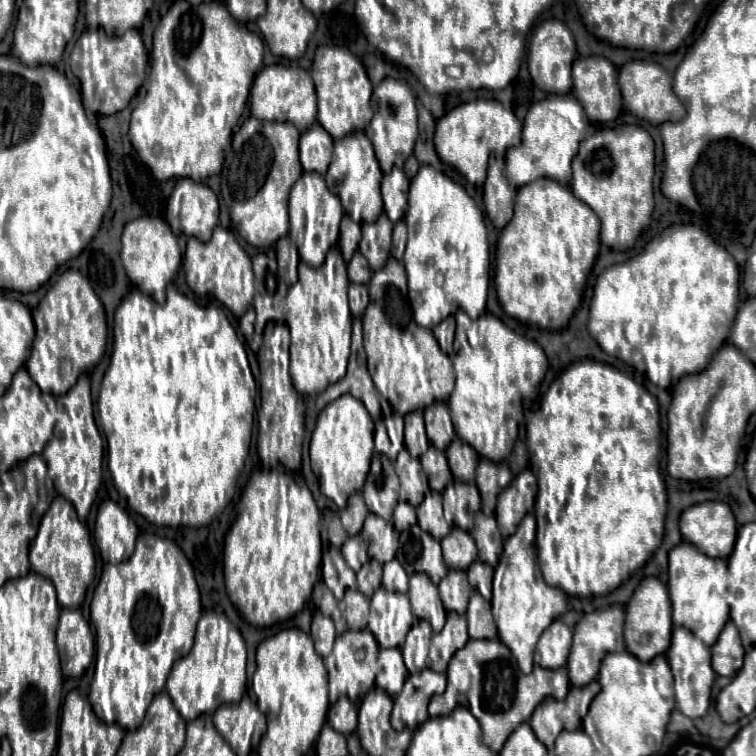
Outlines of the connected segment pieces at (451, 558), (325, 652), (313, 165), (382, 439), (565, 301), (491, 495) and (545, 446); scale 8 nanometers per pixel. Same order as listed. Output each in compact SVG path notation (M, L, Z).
M453 528L441 540L441 546L443 546L445 564L453 570L467 570L469 564L475 562L475 558L477 558L475 540L461 528Z
M315 612L313 624L311 624L311 638L315 642L315 652L319 656L329 656L333 642L335 642L335 626L333 620L321 612Z
M313 124L313 128L301 134L299 142L301 166L305 172L325 174L327 166L333 158L333 138L321 128L321 124Z
M383 417L381 422L375 422L374 449L376 452L387 456L391 450L391 440L387 436L387 430L385 430L385 418Z
M539 178L535 182L529 182L525 186L521 186L517 190L517 198L515 198L515 212L513 212L513 218L511 222L501 230L499 234L499 240L497 240L497 262L495 262L495 286L497 286L497 296L499 296L499 302L503 306L503 310L511 316L511 318L517 318L525 324L533 324L533 326L541 326L541 328L547 328L547 330L559 330L563 326L567 326L569 318L573 316L575 308L579 306L579 300L581 300L581 292L585 288L585 282L587 282L587 274L592 271L593 262L595 262L595 256L599 252L599 220L597 220L597 214L581 200L577 200L573 196L573 192L567 188L567 186L561 186L557 184L555 180L551 178Z
M481 460L477 468L477 488L481 492L481 508L487 516L495 512L499 492L511 482L513 475L506 463Z
M591 358L579 360L570 364L561 373L559 378L549 386L547 394L541 398L537 410L527 410L527 448L530 454L531 471L537 478L536 495L536 547L538 563L543 574L543 579L549 586L557 586L569 596L579 598L591 598L591 596L603 596L613 592L627 576L641 568L651 554L657 550L657 546L663 540L663 524L667 514L667 494L665 484L660 474L658 456L661 452L661 429L659 425L659 411L656 398L633 377L605 362L597 362Z

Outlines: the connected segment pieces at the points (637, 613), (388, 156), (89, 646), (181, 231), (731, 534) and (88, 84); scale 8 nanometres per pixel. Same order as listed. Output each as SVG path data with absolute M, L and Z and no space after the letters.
M655 576L643 578L641 584L635 588L629 604L627 604L627 620L625 620L627 650L631 654L635 654L641 662L649 662L653 656L663 654L663 650L667 650L671 628L673 628L673 624L671 624L671 608L669 608L667 586Z
M385 78L373 92L373 106L375 114L369 126L365 128L365 134L373 142L375 156L379 160L379 166L383 174L389 174L393 166L401 166L405 158L411 156L413 144L417 140L417 106L415 106L415 96L411 88L403 80L395 78Z
M61 609L57 626L57 648L63 676L79 678L93 660L95 638L89 622L75 609Z
M179 179L169 197L165 219L176 235L195 236L205 242L219 220L217 196L204 183Z
M701 502L701 504L693 504L687 510L683 510L679 518L679 530L683 534L683 540L695 544L699 552L705 552L705 556L727 558L735 544L737 522L735 522L731 508L725 502Z
M103 29L87 30L76 42L70 54L70 64L81 82L81 99L85 110L97 116L115 114L127 108L129 100L143 84L147 74L147 50L139 30L129 30L119 38L107 38Z

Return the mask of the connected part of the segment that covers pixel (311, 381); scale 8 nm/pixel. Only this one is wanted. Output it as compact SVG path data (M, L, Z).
M337 248L327 252L323 266L313 268L305 262L299 264L299 282L289 288L285 310L287 310L287 326L291 330L291 380L297 392L305 396L317 396L327 386L335 384L345 376L349 346L351 346L352 314L348 303L348 286L346 262Z

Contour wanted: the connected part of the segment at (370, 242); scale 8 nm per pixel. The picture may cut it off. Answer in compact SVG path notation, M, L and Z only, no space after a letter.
M385 213L371 224L363 224L363 238L359 243L359 252L367 258L373 270L381 270L390 256L393 224Z

